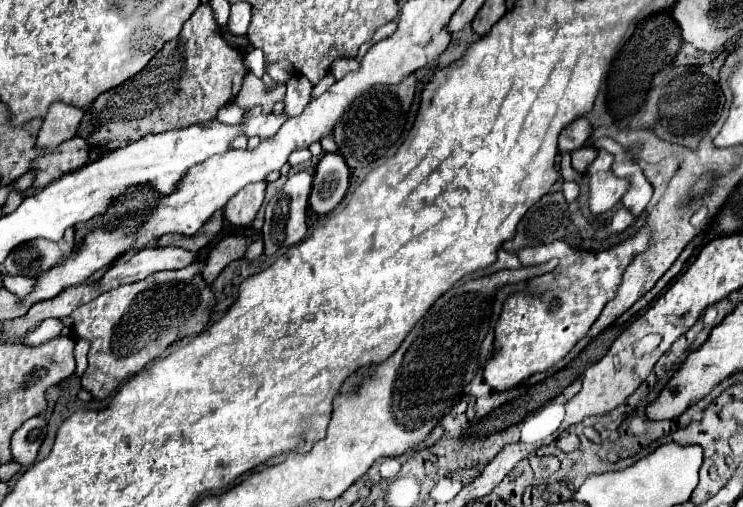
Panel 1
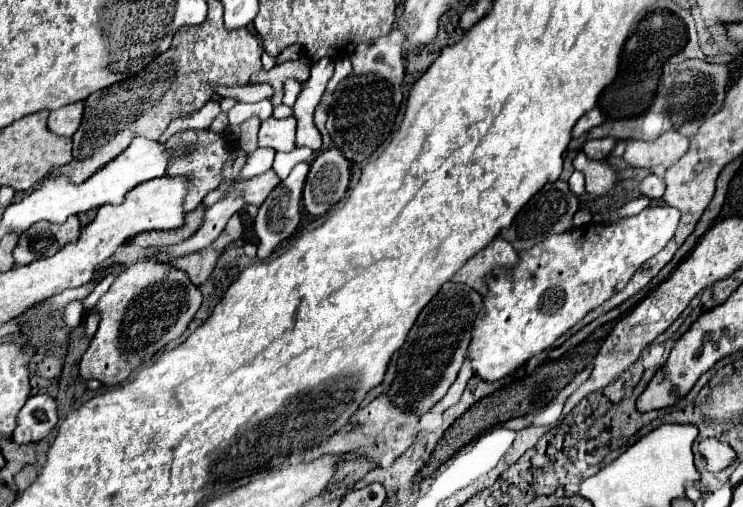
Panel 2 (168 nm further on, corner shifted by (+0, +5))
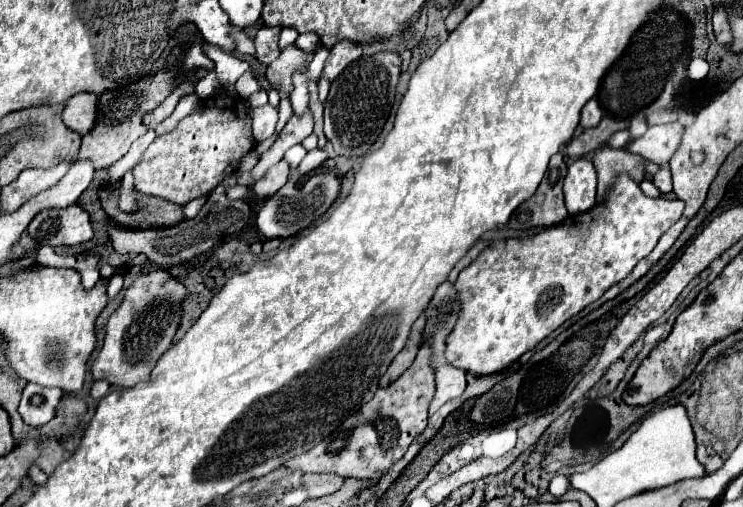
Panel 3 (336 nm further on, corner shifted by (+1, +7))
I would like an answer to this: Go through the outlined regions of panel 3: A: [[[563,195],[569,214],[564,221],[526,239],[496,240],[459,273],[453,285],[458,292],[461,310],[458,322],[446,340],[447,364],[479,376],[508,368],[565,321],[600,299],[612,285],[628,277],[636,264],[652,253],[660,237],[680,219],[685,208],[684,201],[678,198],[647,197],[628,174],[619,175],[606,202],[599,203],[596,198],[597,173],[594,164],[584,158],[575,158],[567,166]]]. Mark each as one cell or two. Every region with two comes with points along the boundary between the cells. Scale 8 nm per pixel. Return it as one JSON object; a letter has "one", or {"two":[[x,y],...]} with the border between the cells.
{"A":{"two":[[597,203],[584,212],[569,215]]}}

